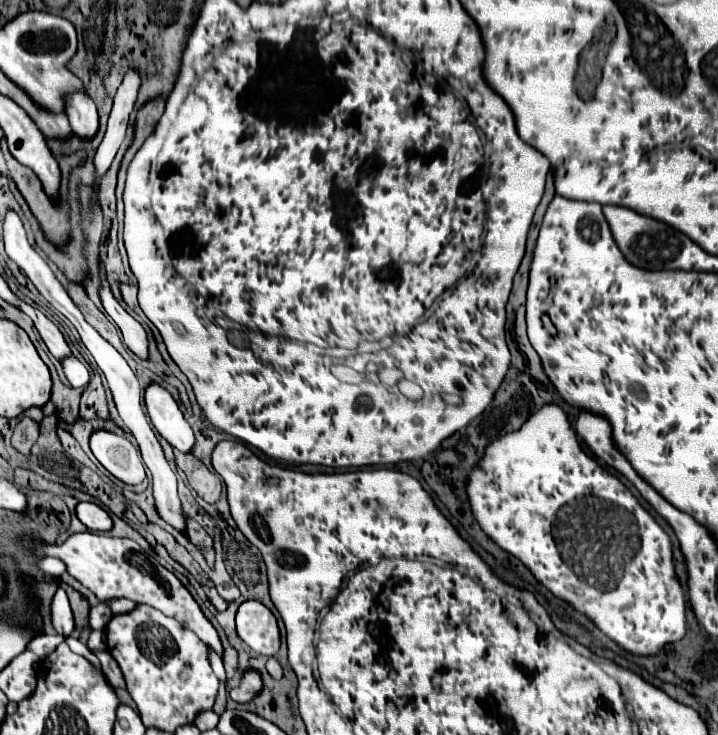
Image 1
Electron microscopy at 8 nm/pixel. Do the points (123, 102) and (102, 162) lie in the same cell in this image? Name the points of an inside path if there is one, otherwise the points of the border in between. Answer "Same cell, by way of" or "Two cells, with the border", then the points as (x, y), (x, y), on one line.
Same cell, by way of (115, 132)

